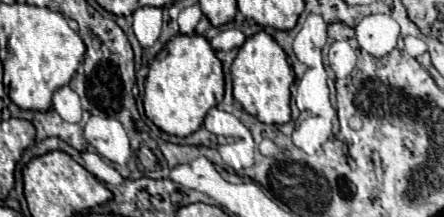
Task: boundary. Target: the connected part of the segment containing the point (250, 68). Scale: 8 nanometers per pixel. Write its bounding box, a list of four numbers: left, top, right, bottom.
[232,31,294,125]

